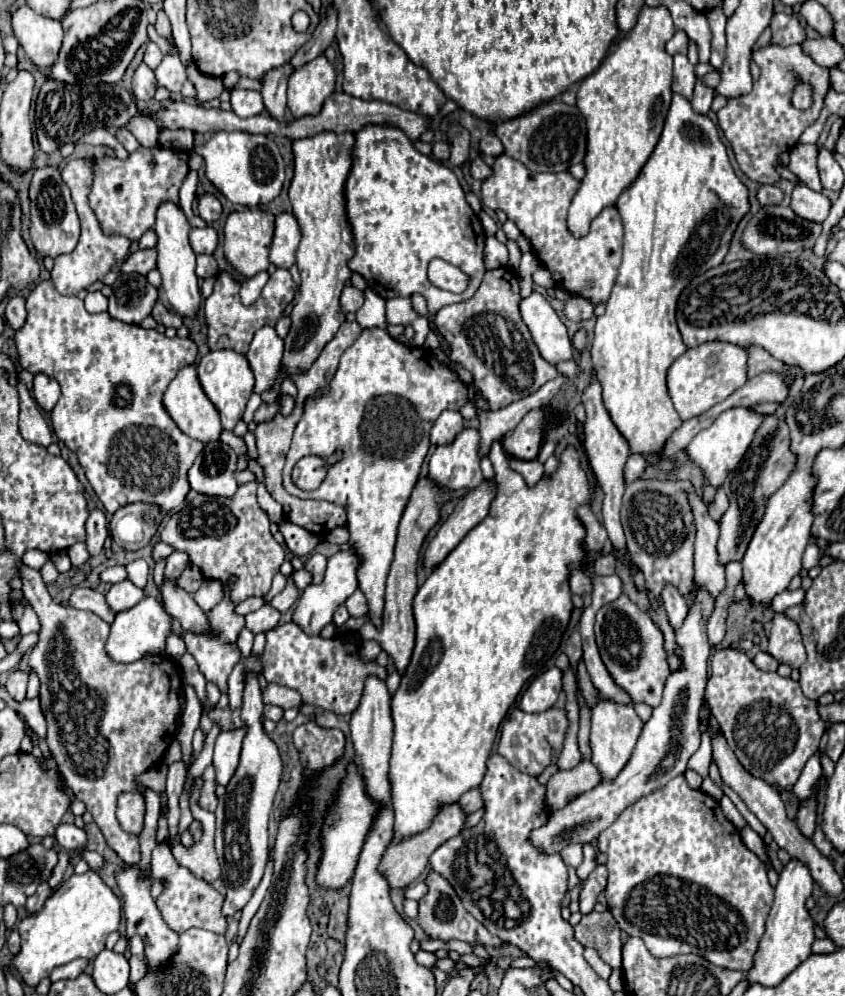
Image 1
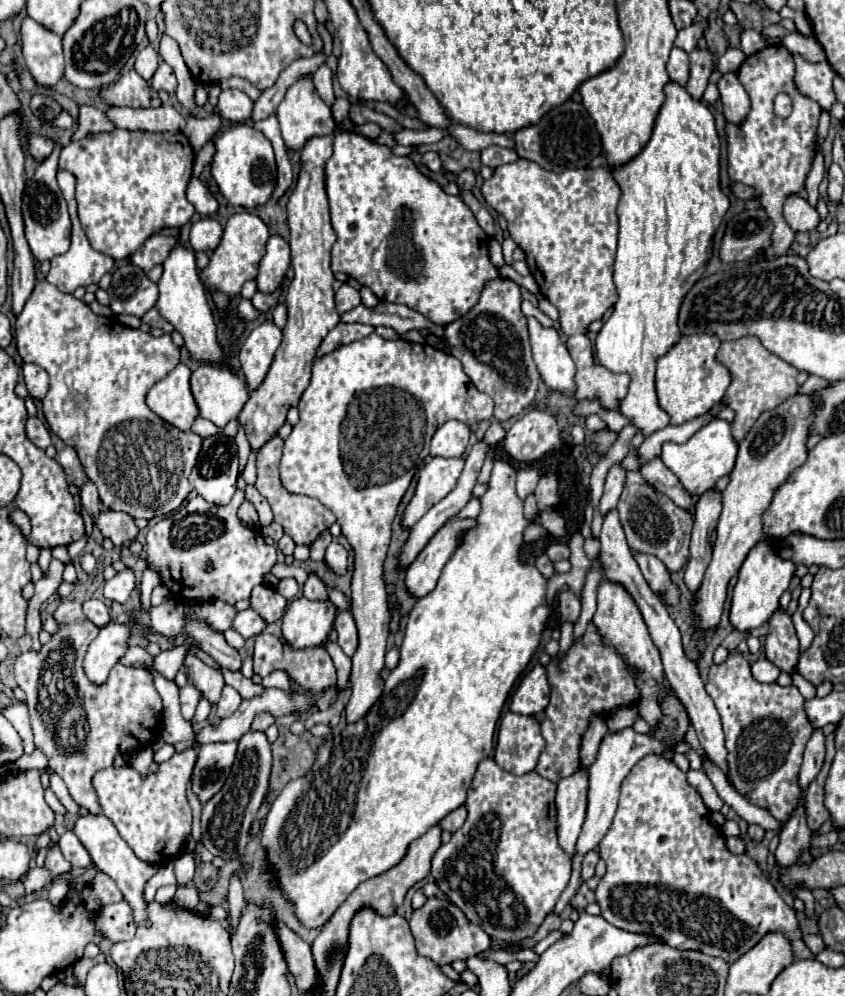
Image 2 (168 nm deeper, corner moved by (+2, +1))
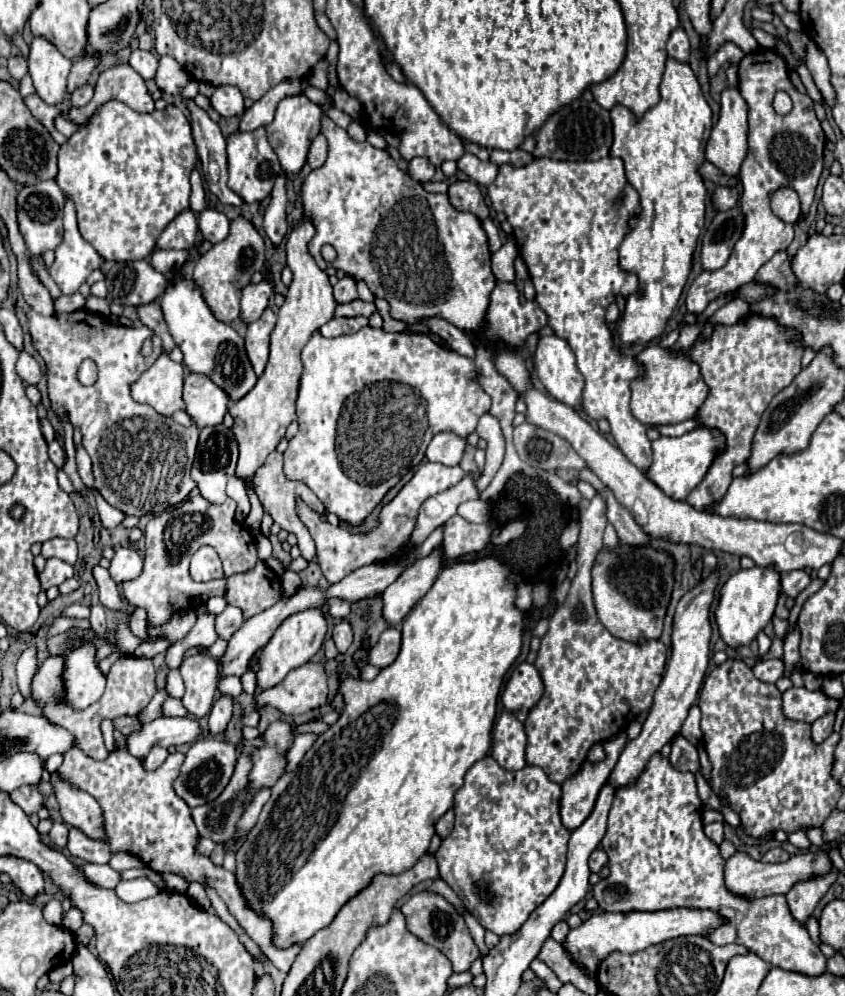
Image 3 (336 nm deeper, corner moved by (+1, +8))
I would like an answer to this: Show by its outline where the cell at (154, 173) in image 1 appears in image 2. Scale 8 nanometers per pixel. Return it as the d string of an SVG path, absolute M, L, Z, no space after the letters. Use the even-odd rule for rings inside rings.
M115 129L63 147L59 167L77 177L79 219L95 251L125 259L163 227L185 225L195 209L185 197L193 171L193 149L181 133Z

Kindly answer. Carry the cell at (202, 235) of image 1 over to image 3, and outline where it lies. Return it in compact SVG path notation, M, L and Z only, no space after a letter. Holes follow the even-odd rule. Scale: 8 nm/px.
M204 210L198 214L198 226L200 226L204 240L218 244L218 242L228 238L230 220L218 210Z

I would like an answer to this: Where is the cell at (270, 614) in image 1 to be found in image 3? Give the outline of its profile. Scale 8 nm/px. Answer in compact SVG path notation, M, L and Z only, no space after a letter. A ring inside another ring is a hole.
M226 606L226 610L216 616L216 632L220 638L228 640L234 634L234 630L242 626L242 622L244 622L242 610L238 610L236 606Z

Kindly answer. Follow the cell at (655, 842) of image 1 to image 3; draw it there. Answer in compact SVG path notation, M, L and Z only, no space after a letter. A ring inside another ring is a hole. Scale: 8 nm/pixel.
M660 754L652 756L646 770L638 776L634 786L620 788L614 796L610 814L608 814L608 826L606 836L602 838L602 848L606 850L610 862L610 876L600 880L596 886L592 886L592 894L598 902L598 906L606 912L654 912L654 910L666 910L666 908L708 908L724 916L728 922L714 930L708 938L714 944L742 944L750 948L754 954L758 954L764 962L806 974L806 976L818 976L826 974L826 956L820 952L820 948L810 940L806 928L802 928L790 914L786 898L784 896L766 896L766 898L740 898L734 896L724 886L724 860L720 856L718 846L704 836L702 830L702 802L696 792L696 780L690 772L678 772L670 766L668 758L662 758Z

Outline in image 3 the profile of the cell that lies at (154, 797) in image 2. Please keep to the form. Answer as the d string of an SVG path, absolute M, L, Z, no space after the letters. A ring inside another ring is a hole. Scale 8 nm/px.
M72 748L64 754L64 764L58 768L58 772L64 778L68 778L74 786L78 786L80 790L86 790L90 796L98 800L104 816L102 826L106 830L106 840L112 852L122 850L122 852L134 854L154 872L174 872L190 882L200 882L204 886L214 888L218 896L226 902L230 914L240 922L246 934L262 948L262 952L270 958L270 962L278 970L288 972L296 954L300 952L300 944L294 944L288 950L274 948L270 920L266 920L264 916L248 908L238 888L234 872L228 872L222 866L214 866L208 856L202 856L196 852L198 830L190 816L190 808L172 790L172 784L180 774L182 760L184 760L184 754L176 752L176 754L170 754L168 760L156 772L146 772L140 760L130 756L128 752L116 750L116 752L110 752L106 760L94 760L86 756L82 750Z

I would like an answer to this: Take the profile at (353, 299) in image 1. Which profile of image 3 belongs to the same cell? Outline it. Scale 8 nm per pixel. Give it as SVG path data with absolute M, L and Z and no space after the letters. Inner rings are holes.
M342 278L338 280L338 284L334 286L334 300L338 304L344 304L344 302L352 302L358 298L358 292L356 292L356 280L354 278Z

